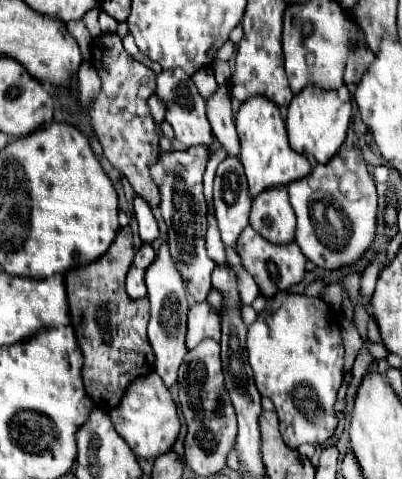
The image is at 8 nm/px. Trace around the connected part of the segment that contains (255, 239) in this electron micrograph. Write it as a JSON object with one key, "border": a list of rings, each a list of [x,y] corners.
{"border":[[[245,227],[245,231],[239,235],[237,253],[239,253],[241,263],[245,265],[245,269],[253,275],[261,295],[275,295],[277,291],[285,291],[291,285],[299,283],[305,275],[307,259],[301,253],[301,249],[297,247],[297,243],[287,243],[287,245],[269,243],[257,231],[253,231],[253,227]]]}

